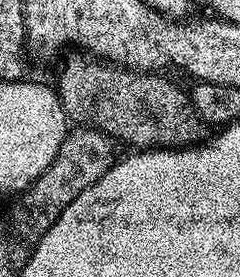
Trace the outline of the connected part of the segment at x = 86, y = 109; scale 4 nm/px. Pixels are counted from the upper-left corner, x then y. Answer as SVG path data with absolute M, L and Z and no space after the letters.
M94 57L75 59L59 75L57 94L63 102L63 112L75 125L95 127L110 135L120 144L128 143L131 149L174 149L193 147L204 142L205 124L199 112L191 105L191 98L186 90L182 91L171 79L163 79L159 73L144 73L134 69L124 69Z

